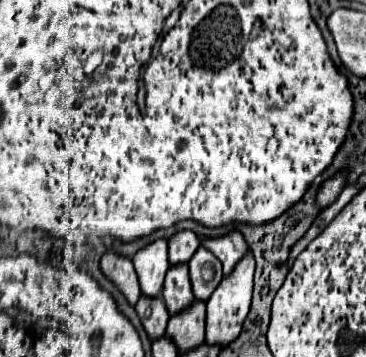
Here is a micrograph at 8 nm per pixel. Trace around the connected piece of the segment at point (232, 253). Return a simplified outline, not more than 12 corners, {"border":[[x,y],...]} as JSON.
{"border":[[240,232],[202,240],[228,276],[248,246]]}

